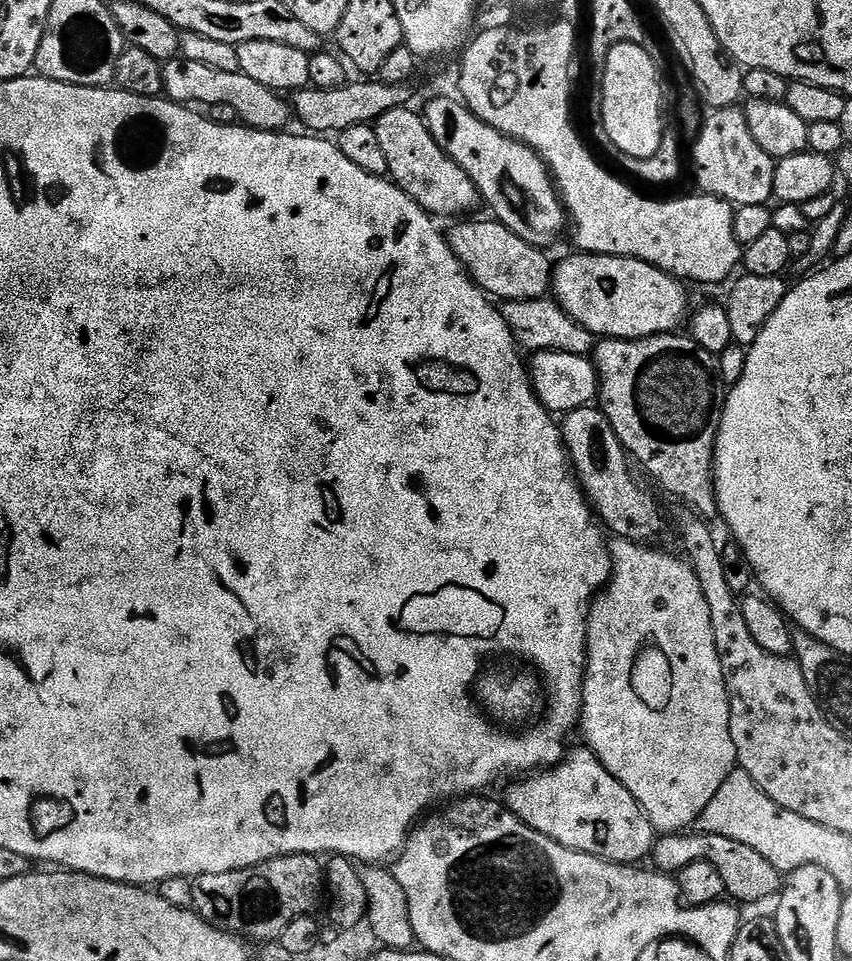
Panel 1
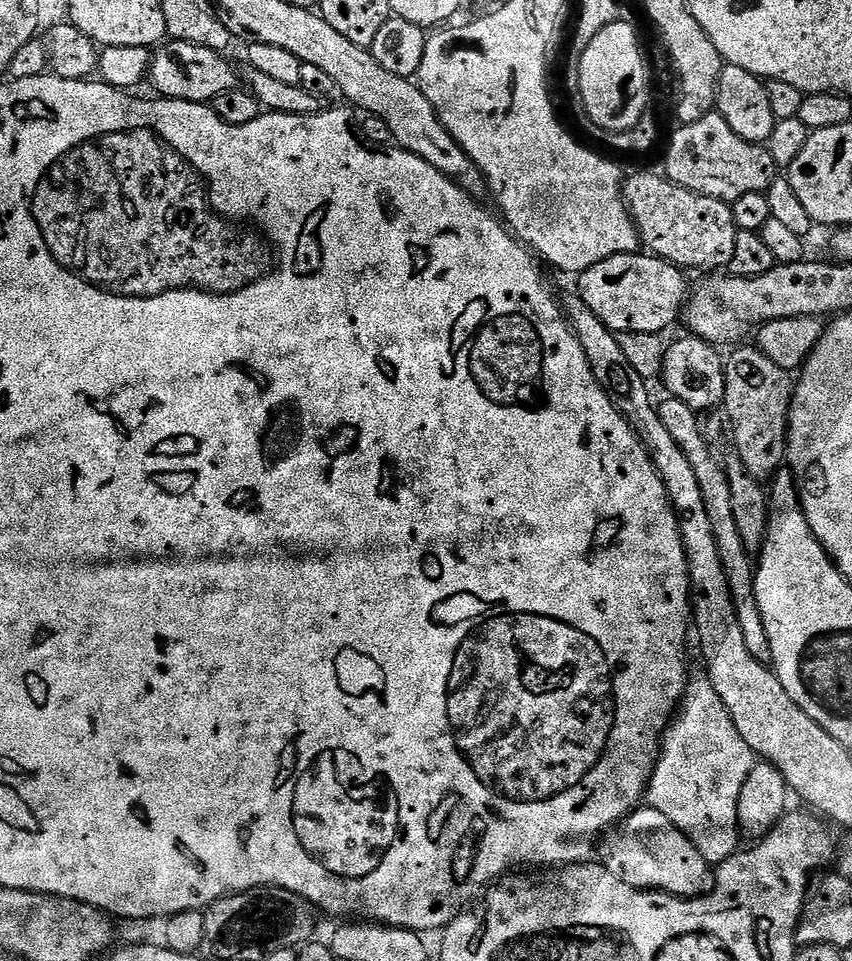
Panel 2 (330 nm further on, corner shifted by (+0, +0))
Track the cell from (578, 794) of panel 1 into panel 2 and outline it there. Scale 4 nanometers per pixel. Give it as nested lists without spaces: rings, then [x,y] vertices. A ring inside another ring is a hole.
[[[647,806],[637,807],[629,812],[623,820],[615,825],[614,830],[607,833],[606,839],[599,845],[598,860],[606,870],[610,870],[610,874],[614,874],[622,882],[626,882],[626,886],[654,892],[668,892],[671,896],[685,898],[698,896],[710,884],[710,866],[702,858],[702,854],[698,854],[694,842],[690,842],[690,838],[685,832],[679,832],[670,822],[670,818],[666,818],[666,814]]]

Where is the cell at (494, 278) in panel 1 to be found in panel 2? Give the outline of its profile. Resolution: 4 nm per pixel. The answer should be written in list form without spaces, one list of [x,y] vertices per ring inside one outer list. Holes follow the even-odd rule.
[[[639,251],[619,252],[590,266],[579,273],[578,294],[611,332],[664,334],[675,320],[681,319],[690,284],[684,281],[685,273],[669,260],[640,255]]]

